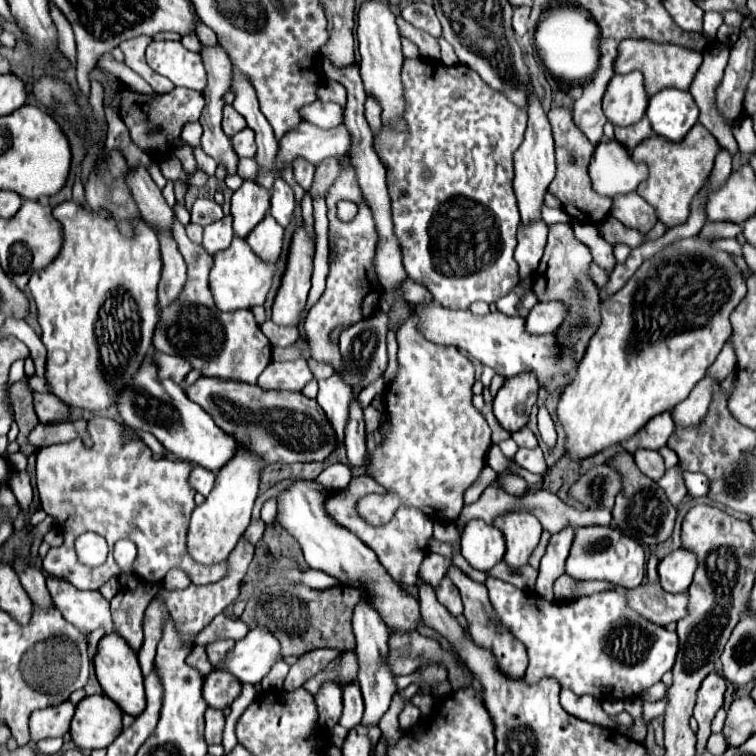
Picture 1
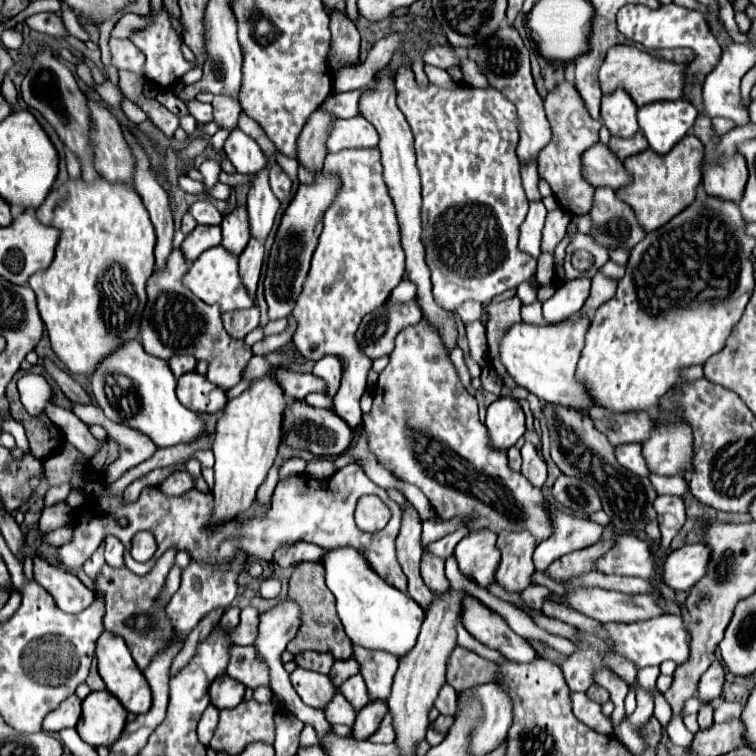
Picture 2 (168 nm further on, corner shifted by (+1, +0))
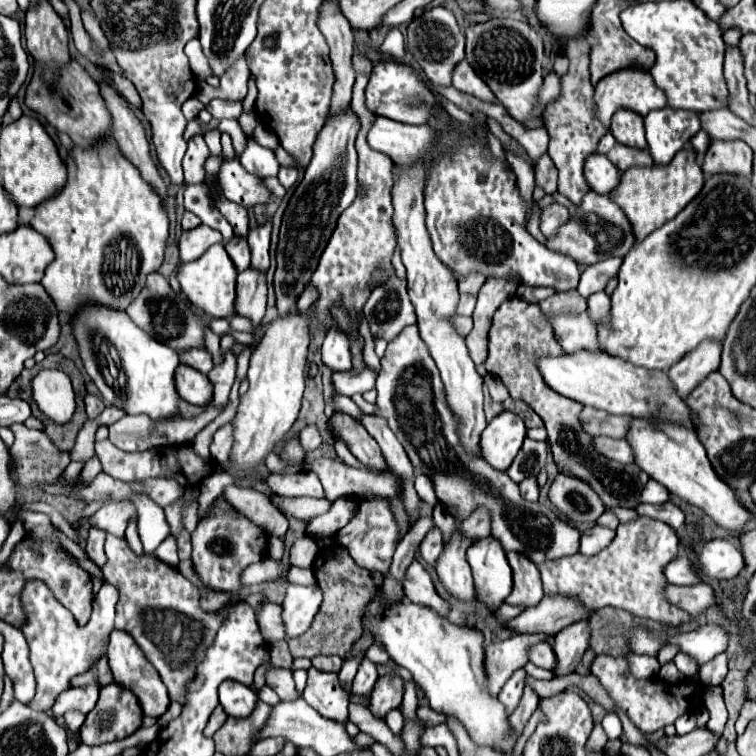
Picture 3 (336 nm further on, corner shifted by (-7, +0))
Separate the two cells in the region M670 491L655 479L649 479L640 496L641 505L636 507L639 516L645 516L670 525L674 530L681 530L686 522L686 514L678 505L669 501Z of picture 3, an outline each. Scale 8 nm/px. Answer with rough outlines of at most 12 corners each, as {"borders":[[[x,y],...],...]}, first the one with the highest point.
{"borders":[[[649,479],[640,496],[641,503],[662,504],[670,491]],[[669,500],[641,503],[639,516],[677,531],[687,524],[684,511]]]}

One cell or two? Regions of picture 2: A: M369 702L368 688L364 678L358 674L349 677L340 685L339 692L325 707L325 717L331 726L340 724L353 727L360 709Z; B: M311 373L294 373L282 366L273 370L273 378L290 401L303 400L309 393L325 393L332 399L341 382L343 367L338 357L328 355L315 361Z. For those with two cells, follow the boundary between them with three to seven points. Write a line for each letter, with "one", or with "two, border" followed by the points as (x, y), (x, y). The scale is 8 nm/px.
A: two, border (339, 691), (349, 702), (357, 712)
B: two, border (311, 373), (316, 374), (324, 382), (326, 391)

